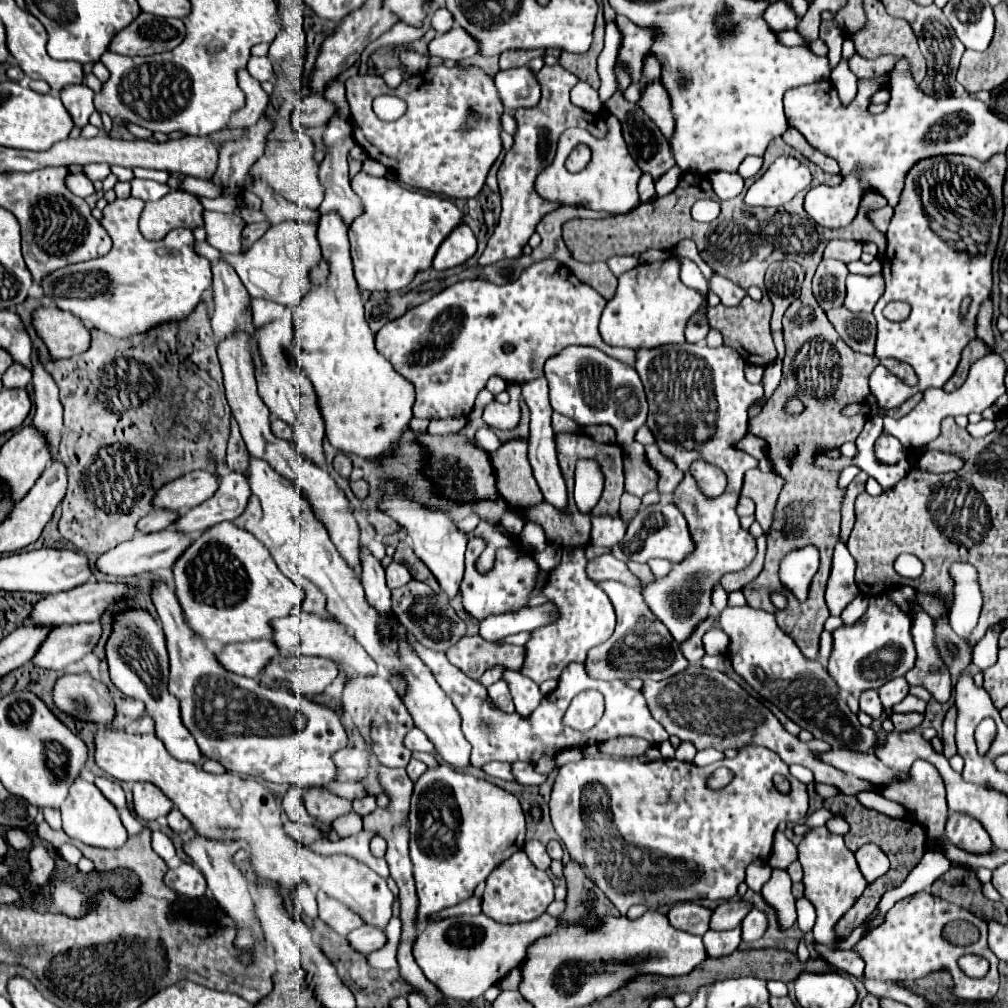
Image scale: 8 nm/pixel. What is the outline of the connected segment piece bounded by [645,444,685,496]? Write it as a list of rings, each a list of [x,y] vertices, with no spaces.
[[[651,444],[645,448],[645,456],[647,456],[647,464],[657,472],[657,490],[663,496],[669,496],[671,490],[675,490],[675,486],[683,480],[683,472],[675,468],[675,464],[671,464],[657,448],[657,444]]]

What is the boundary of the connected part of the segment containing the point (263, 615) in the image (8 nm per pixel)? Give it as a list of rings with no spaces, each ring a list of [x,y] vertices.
[[[219,522],[195,538],[183,558],[177,558],[173,574],[183,616],[203,640],[229,644],[269,638],[269,620],[302,611],[305,592],[277,568],[269,550],[251,532],[233,522]]]

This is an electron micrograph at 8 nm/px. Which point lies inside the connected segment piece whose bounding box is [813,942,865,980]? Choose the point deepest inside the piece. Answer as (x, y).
(847, 961)

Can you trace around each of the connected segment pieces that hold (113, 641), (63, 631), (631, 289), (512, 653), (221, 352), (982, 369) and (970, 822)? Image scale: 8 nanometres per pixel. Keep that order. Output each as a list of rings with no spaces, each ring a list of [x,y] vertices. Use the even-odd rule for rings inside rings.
[[[135,608],[124,611],[125,613],[116,614],[113,616],[113,631],[107,644],[105,644],[105,654],[107,654],[107,664],[109,664],[109,676],[111,676],[111,682],[129,698],[135,698],[135,700],[141,700],[145,704],[145,710],[147,710],[147,716],[153,718],[155,722],[155,736],[159,740],[163,740],[165,748],[177,758],[177,760],[185,760],[185,762],[193,762],[193,764],[199,764],[199,760],[203,758],[199,748],[197,748],[197,742],[195,738],[191,736],[191,732],[183,726],[183,720],[179,718],[179,700],[167,690],[167,682],[169,682],[169,654],[167,654],[167,644],[165,644],[165,634],[163,634],[163,628],[159,626],[159,620],[143,608]],[[127,634],[139,634],[143,640],[149,642],[153,654],[155,654],[155,660],[149,660],[147,662],[141,662],[137,664],[137,668],[131,668],[123,656],[117,652],[117,646],[127,638]]]
[[[99,622],[59,626],[47,634],[47,642],[39,646],[39,654],[35,654],[31,664],[37,668],[63,672],[95,648],[99,634]]]
[[[667,258],[651,264],[637,264],[633,270],[619,276],[615,296],[607,302],[599,332],[611,346],[627,348],[655,348],[663,344],[683,344],[685,324],[691,314],[699,312],[707,304],[707,296],[693,288],[687,288],[679,280],[679,260]]]
[[[463,636],[451,650],[445,652],[447,660],[461,672],[479,680],[491,666],[505,666],[509,670],[521,670],[525,650],[521,646],[491,646],[481,636]]]
[[[235,334],[235,338],[227,338],[227,342],[217,344],[217,355],[219,362],[221,362],[223,378],[225,378],[227,402],[231,406],[235,420],[239,422],[241,436],[247,444],[249,456],[251,458],[265,458],[265,462],[275,472],[283,474],[287,480],[291,480],[297,488],[301,488],[307,494],[307,500],[313,506],[315,516],[319,516],[319,520],[327,528],[329,538],[335,544],[335,548],[339,550],[341,558],[351,568],[355,568],[355,572],[359,574],[359,546],[361,546],[359,534],[361,534],[361,528],[353,516],[353,508],[351,508],[347,496],[339,490],[339,486],[335,484],[335,480],[331,478],[331,474],[327,470],[323,470],[323,468],[315,466],[311,460],[303,458],[289,440],[281,440],[281,438],[275,438],[271,434],[269,408],[265,406],[265,402],[257,394],[255,372],[251,370],[251,358],[247,358],[247,342],[243,342],[243,338],[239,338],[239,334]]]
[[[989,352],[987,356],[983,356],[981,360],[977,360],[970,367],[969,376],[965,380],[965,384],[961,388],[957,388],[955,392],[945,392],[943,388],[931,388],[923,392],[921,402],[901,420],[893,420],[893,418],[885,418],[885,430],[889,434],[893,434],[895,438],[901,440],[901,444],[905,448],[919,448],[929,444],[931,440],[935,440],[941,433],[941,418],[945,416],[959,416],[959,414],[971,414],[971,412],[983,412],[985,408],[989,408],[1001,394],[1005,394],[1005,362],[999,354]]]
[[[961,812],[949,814],[945,836],[951,844],[971,854],[989,854],[993,850],[993,842],[983,826],[979,826],[975,818]]]

